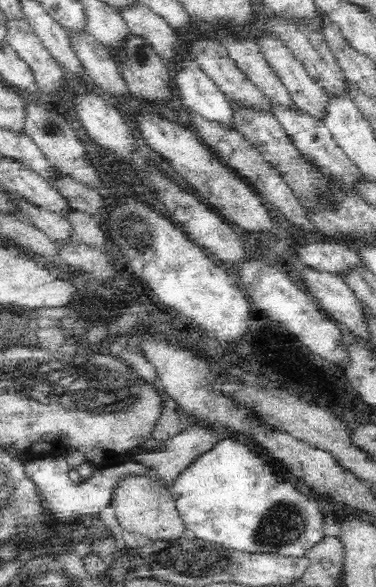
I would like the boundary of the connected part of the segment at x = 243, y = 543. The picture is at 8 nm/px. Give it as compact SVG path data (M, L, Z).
M241 439L216 442L170 489L186 533L215 543L234 557L268 553L305 556L325 537L325 518L317 500L296 490L292 481L283 480L277 472L268 458Z

